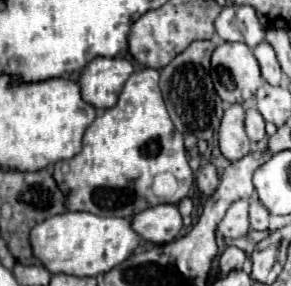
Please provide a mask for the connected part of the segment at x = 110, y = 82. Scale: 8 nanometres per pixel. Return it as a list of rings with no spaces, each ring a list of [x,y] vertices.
[[[94,58],[80,76],[82,98],[98,110],[116,106],[126,78],[134,72],[126,58]]]

